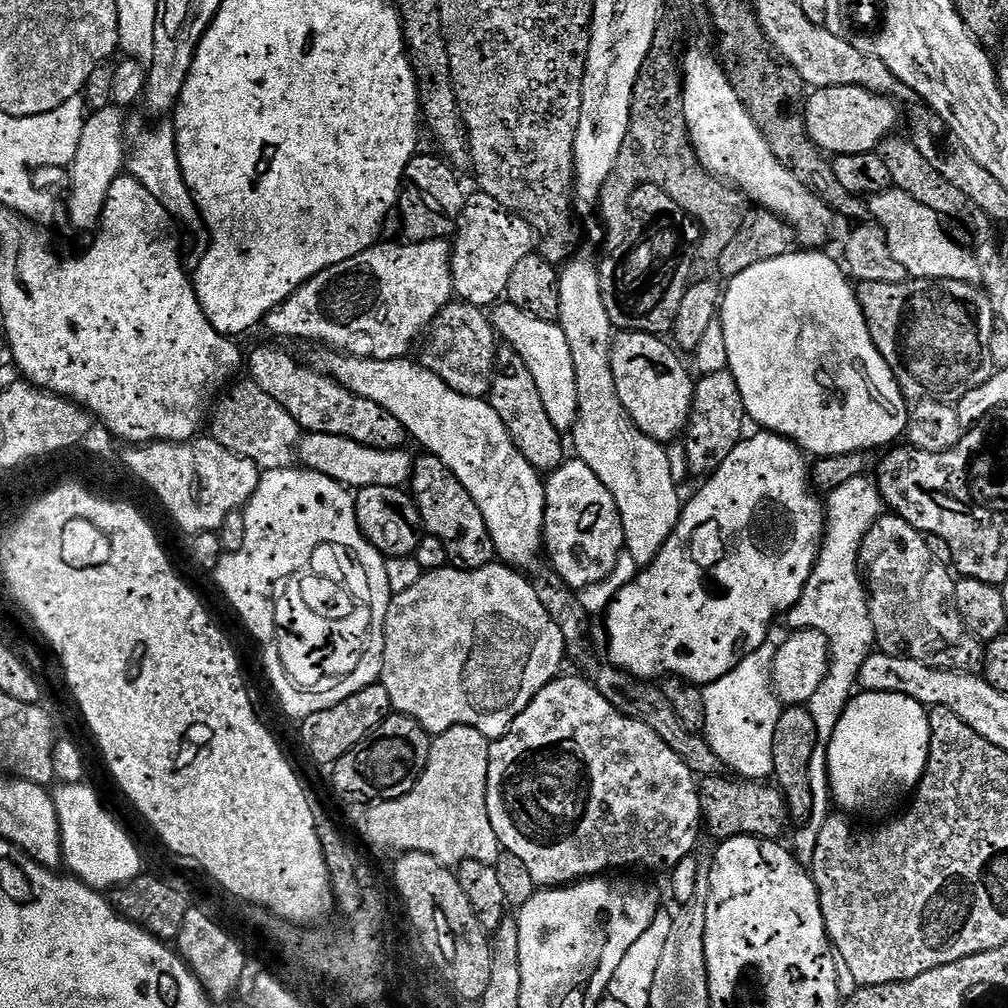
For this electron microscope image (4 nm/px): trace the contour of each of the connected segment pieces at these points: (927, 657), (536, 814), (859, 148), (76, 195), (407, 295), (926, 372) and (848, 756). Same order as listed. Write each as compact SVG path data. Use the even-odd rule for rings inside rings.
M885 514L878 517L860 547L860 567L866 581L868 609L876 631L875 647L891 656L911 656L931 668L951 668L957 672L981 671L985 645L964 625L956 605L956 580L950 568L940 565L930 554L925 533L918 531L901 516Z
M564 674L551 680L536 695L534 702L530 702L530 706L526 706L526 710L522 710L522 714L514 718L508 733L499 740L491 741L486 806L490 814L490 826L494 826L494 834L498 834L500 847L525 864L526 870L530 870L530 878L534 878L540 888L555 888L575 884L577 880L600 878L608 874L611 868L645 868L648 872L671 873L678 862L682 862L682 858L697 851L695 848L700 840L700 832L702 836L697 777L688 769L686 762L682 762L682 758L678 758L678 754L674 754L674 750L670 750L670 746L666 746L666 742L662 742L662 738L654 734L654 730L650 730L650 726L622 714L614 705L606 702L606 698L602 698L598 689L588 683L583 675L575 675Z
M858 86L815 89L804 101L808 137L820 147L821 152L833 157L876 152L880 144L897 131L900 112L896 107L895 99Z
M109 106L87 113L82 126L82 138L78 141L78 154L67 169L66 175L72 183L72 197L68 200L68 220L80 232L91 233L100 223L110 186L126 168L126 132L124 136L125 113L119 107Z
M447 239L443 240L421 240L419 242L399 242L400 244L384 244L378 242L373 248L362 250L362 254L354 254L354 258L346 258L346 262L338 262L338 266L330 266L325 272L319 272L314 278L310 278L300 289L286 302L282 302L276 309L264 319L263 327L269 328L276 336L293 336L296 340L321 340L329 344L329 349L340 354L350 356L372 356L375 360L398 360L409 355L412 343L428 331L432 320L443 308L453 303L454 293L452 291L452 250L453 245Z
M904 279L897 284L890 282L859 281L855 285L856 297L862 306L866 326L874 346L890 366L909 401L925 398L957 402L970 390L982 386L993 376L994 367L990 354L991 335L998 319L994 300L983 292L983 287L960 281Z
M860 690L852 696L845 712L838 719L828 746L831 799L841 813L857 812L860 816L872 816L875 812L888 812L904 795L907 797L915 793L924 777L930 754L932 731L928 713L929 709L925 705L906 694Z

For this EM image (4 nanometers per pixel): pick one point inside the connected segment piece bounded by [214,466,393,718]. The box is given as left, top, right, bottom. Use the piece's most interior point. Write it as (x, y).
(295, 513)

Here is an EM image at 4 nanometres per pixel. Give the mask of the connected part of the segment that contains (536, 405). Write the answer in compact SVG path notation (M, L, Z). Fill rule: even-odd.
M507 346L496 349L496 372L492 376L490 403L502 418L506 430L510 430L526 462L530 462L530 466L534 466L537 472L547 474L564 463L566 453L564 453L564 444L560 441L563 440L562 434L546 414L542 394L538 394L538 385L534 383L526 362L522 362L520 355Z

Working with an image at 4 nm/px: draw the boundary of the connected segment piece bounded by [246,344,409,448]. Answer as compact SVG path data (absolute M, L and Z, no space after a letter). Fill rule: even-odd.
M264 344L246 356L246 372L251 381L257 383L274 402L278 402L294 418L294 422L305 433L338 434L350 438L362 446L371 448L404 448L408 431L378 402L370 402L358 394L342 387L337 380L323 371L315 372L304 364L299 364L284 348Z

